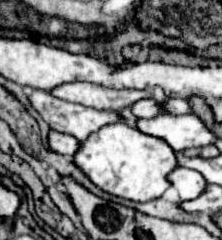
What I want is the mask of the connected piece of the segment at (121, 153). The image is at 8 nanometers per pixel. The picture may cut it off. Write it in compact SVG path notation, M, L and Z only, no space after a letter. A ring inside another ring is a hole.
M114 122L82 142L74 164L78 164L100 190L134 202L148 202L160 198L170 188L168 174L178 166L178 160L174 150L162 138L144 134L128 124Z

